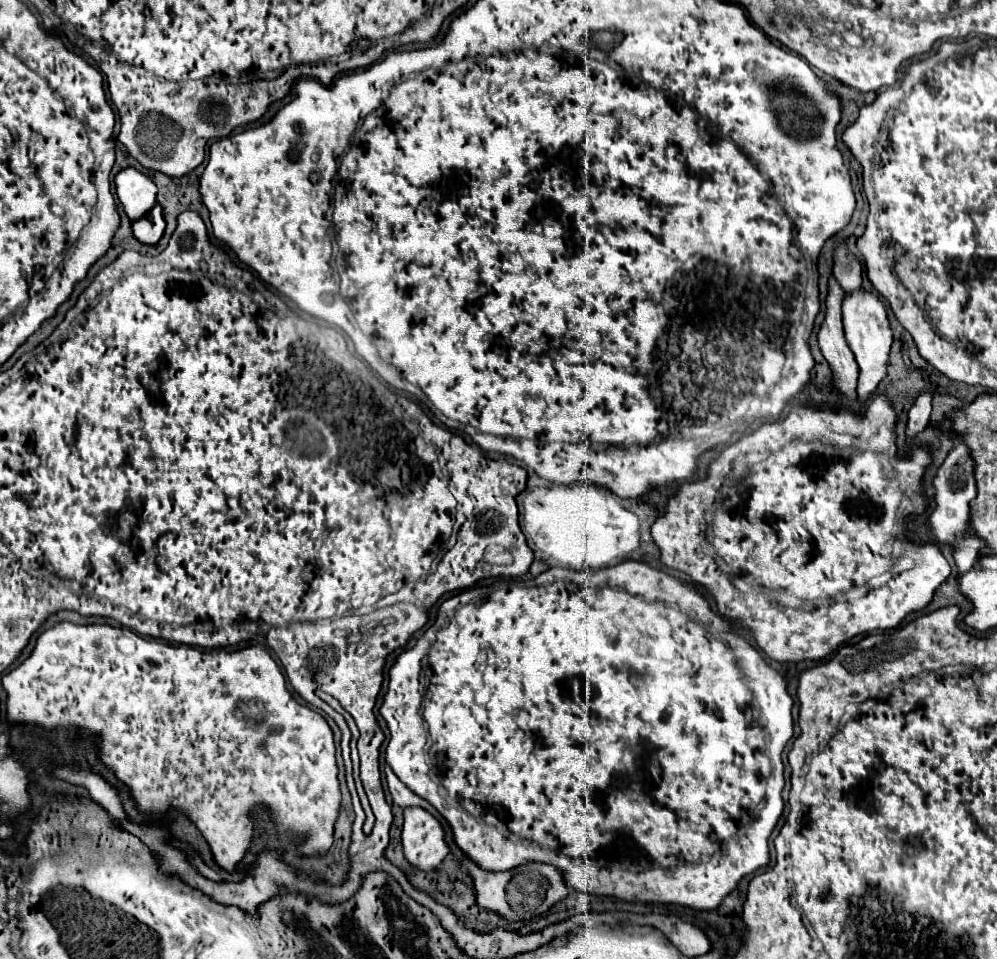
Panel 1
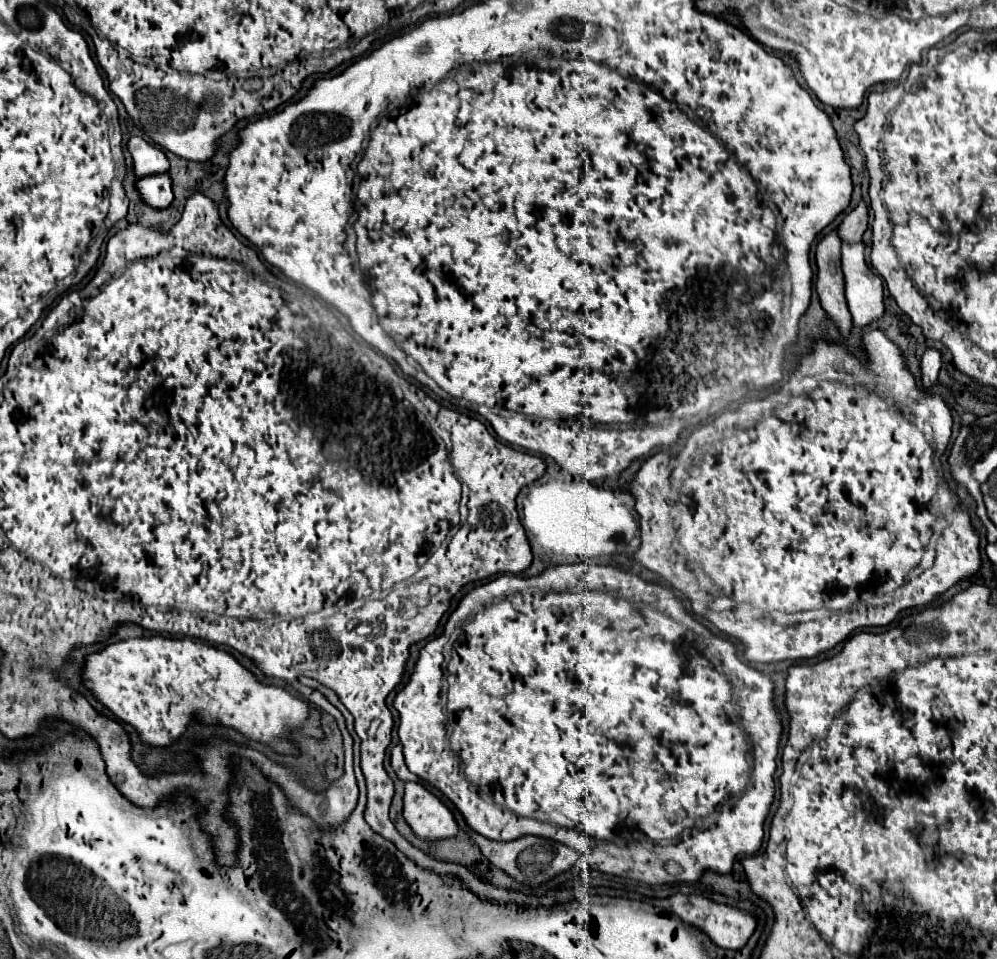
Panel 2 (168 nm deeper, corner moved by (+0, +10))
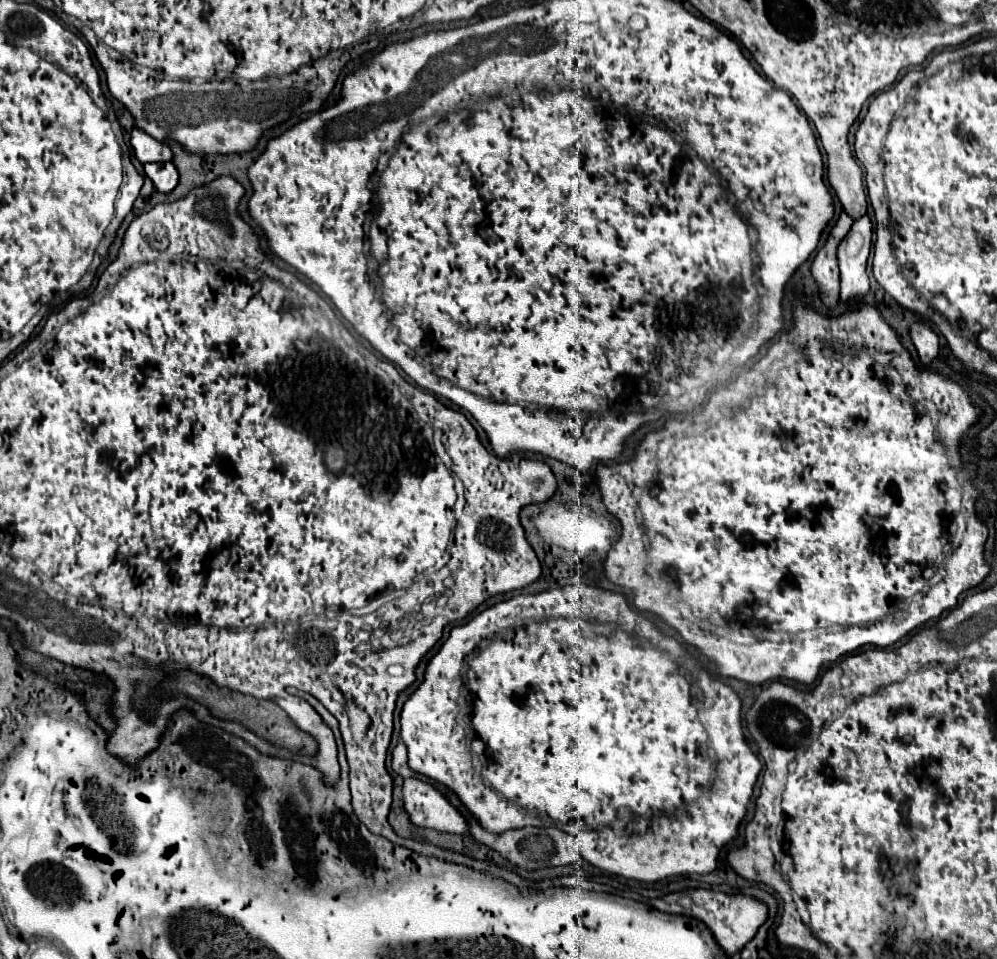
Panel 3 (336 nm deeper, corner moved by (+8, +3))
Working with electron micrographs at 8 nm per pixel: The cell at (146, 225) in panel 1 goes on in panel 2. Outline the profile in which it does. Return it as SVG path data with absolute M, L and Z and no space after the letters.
M155 173L153 177L143 177L139 179L137 189L141 191L143 201L155 209L165 209L173 201L169 173Z

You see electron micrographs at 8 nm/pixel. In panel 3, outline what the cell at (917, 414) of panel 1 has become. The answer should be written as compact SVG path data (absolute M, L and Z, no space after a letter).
M917 322L917 324L911 326L911 338L913 338L913 344L917 348L921 364L925 364L925 366L931 364L933 358L937 356L937 352L939 352L939 338L937 338L937 334L929 326Z

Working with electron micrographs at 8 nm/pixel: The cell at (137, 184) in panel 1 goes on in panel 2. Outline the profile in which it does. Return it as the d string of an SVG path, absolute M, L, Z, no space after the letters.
M131 137L129 153L133 157L137 177L147 177L153 173L169 171L169 159L163 149L155 147L153 143L145 141L143 137Z

